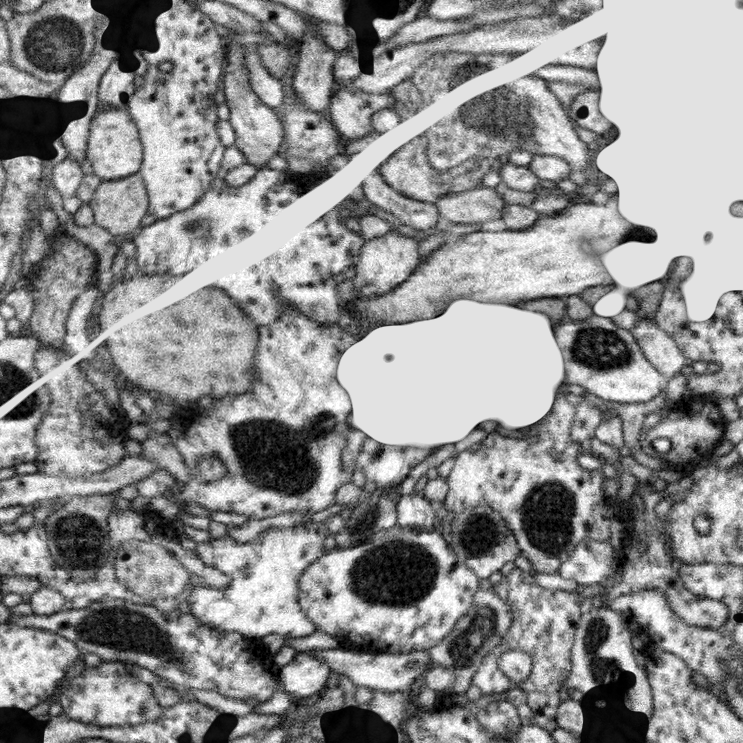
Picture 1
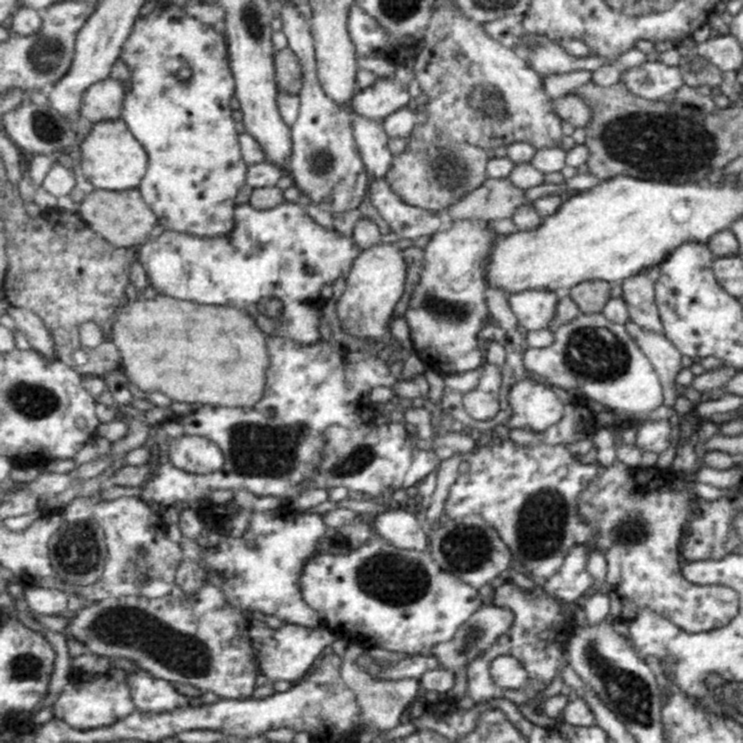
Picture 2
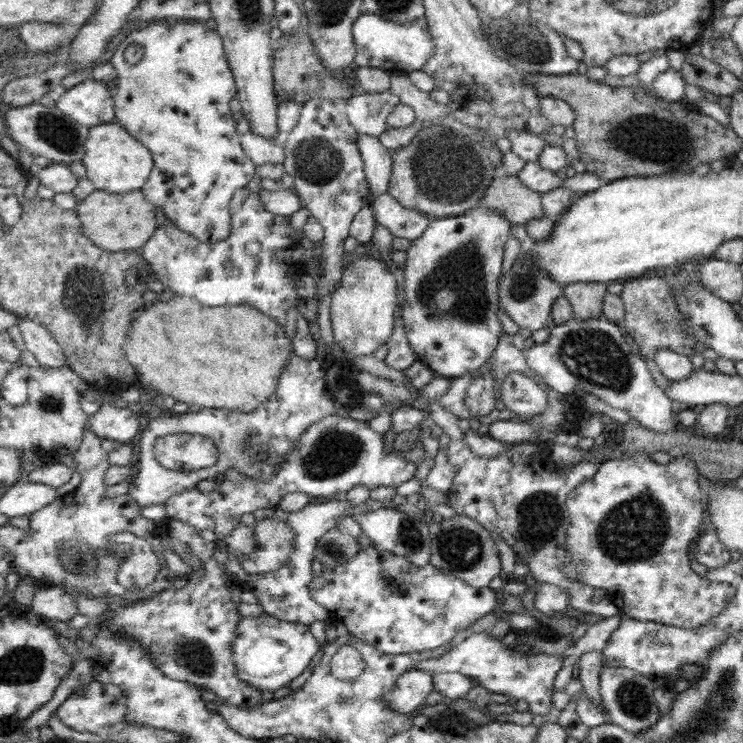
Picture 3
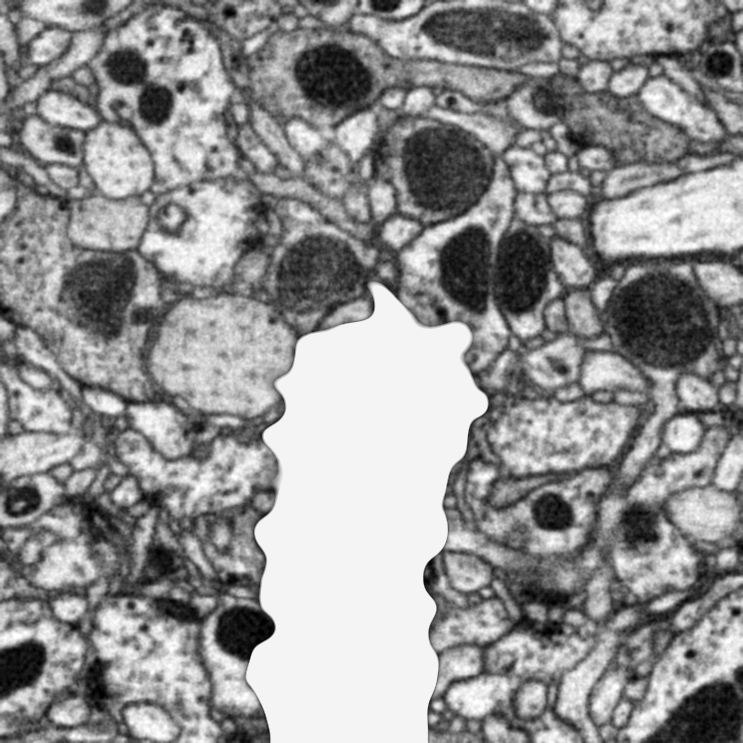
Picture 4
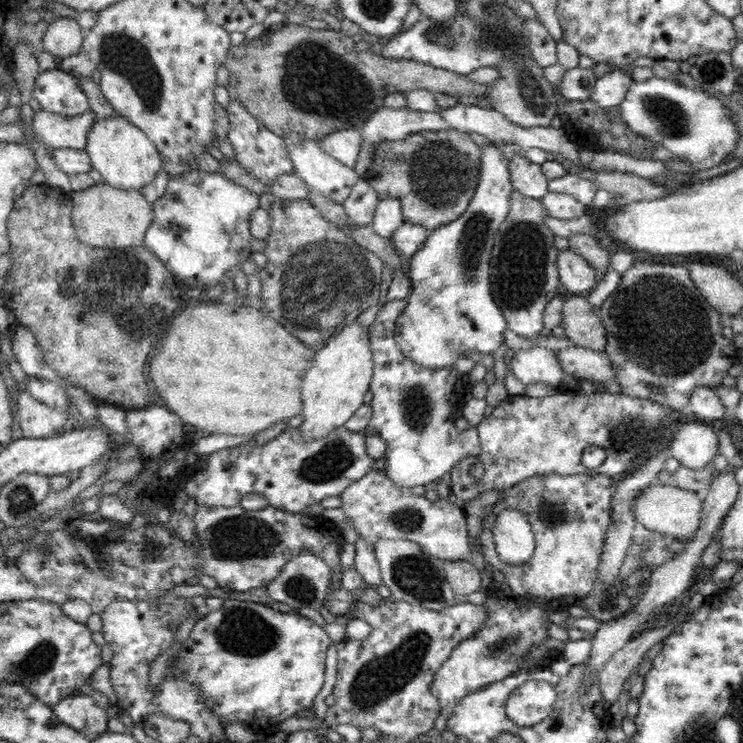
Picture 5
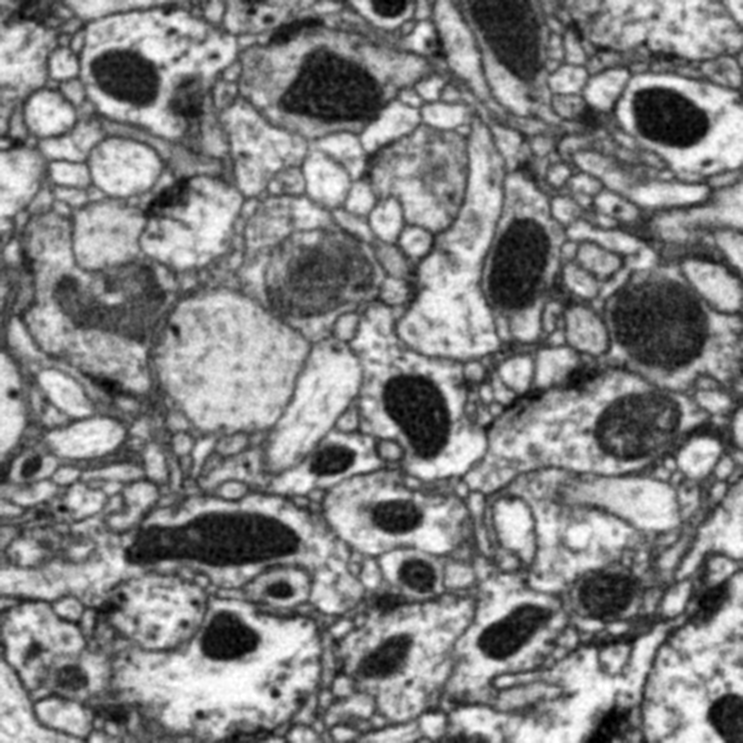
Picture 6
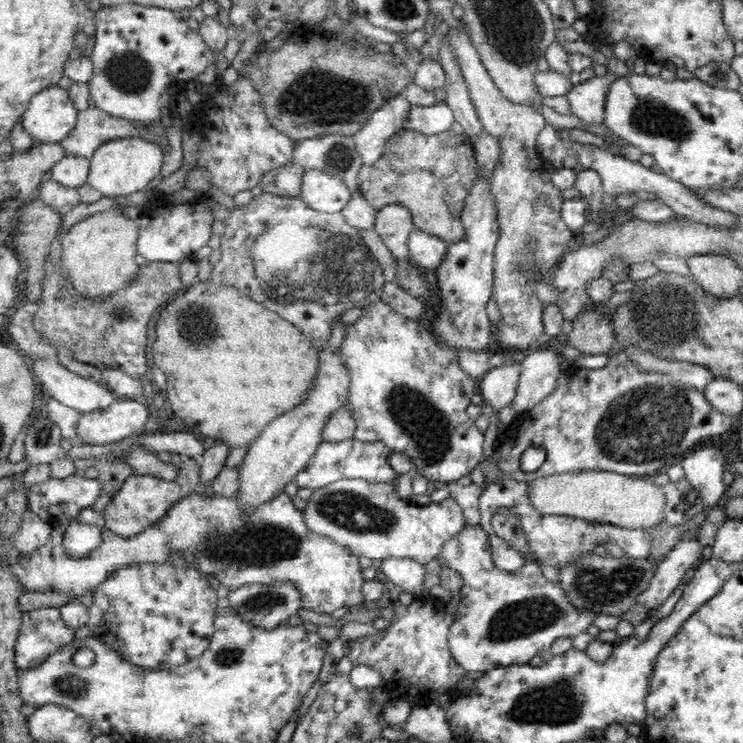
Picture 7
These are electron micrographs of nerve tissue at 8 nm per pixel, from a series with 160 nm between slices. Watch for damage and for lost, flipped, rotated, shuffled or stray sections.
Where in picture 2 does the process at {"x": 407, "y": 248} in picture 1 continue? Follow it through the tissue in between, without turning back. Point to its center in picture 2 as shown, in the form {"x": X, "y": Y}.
{"x": 378, "y": 279}

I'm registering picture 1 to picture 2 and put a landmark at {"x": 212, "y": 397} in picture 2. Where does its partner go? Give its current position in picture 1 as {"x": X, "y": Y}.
{"x": 218, "y": 394}

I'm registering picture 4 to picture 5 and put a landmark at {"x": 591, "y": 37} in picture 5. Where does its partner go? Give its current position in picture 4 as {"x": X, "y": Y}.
{"x": 596, "y": 31}

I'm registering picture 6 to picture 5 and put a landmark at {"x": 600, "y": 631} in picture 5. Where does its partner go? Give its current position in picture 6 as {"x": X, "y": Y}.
{"x": 597, "y": 629}

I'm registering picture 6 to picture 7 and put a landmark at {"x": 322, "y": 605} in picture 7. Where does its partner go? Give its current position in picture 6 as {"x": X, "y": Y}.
{"x": 321, "y": 600}

